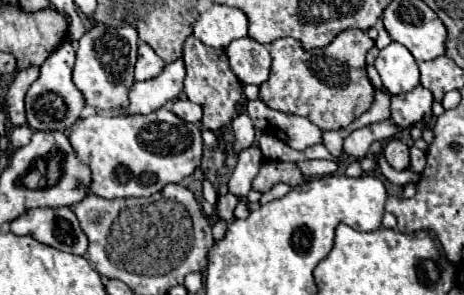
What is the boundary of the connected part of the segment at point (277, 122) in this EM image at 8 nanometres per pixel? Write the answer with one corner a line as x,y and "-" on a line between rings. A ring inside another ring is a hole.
251,100
247,110
257,130
281,138
295,150
305,150
321,142
321,130
303,116
273,112
267,104
261,104
261,100

